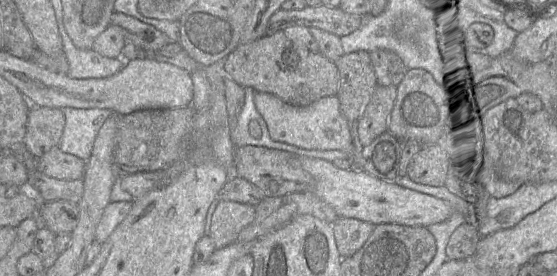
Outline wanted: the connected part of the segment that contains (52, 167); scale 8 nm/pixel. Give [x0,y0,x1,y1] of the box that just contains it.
[36,146,86,180]

